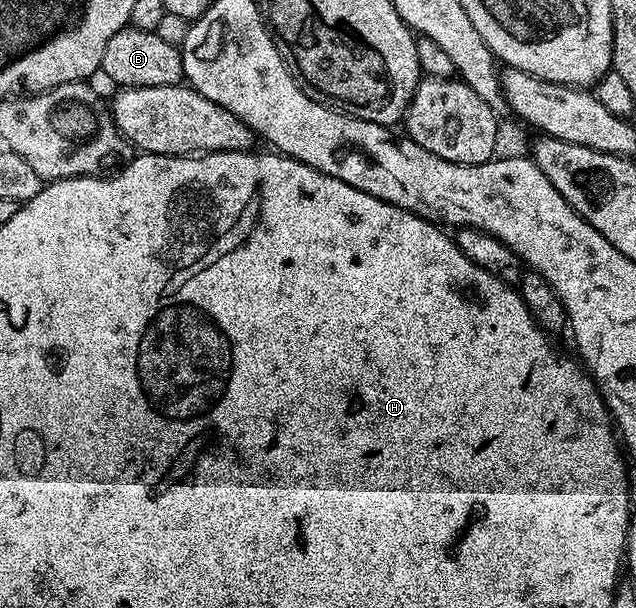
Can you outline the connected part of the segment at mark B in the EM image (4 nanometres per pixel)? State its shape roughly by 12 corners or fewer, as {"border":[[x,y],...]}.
{"border":[[122,26],[101,74],[119,88],[184,81],[178,45]]}

